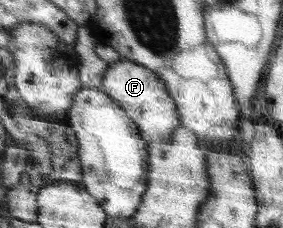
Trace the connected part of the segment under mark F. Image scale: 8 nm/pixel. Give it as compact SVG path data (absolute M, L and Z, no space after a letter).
M125 58L117 64L109 65L101 88L110 93L134 118L144 140L150 143L171 142L176 132L183 130L178 102L170 94L167 82L149 67Z

